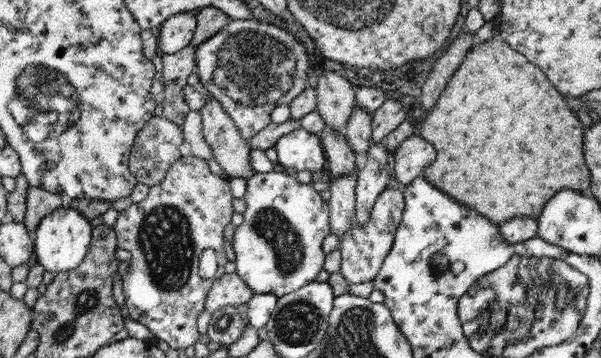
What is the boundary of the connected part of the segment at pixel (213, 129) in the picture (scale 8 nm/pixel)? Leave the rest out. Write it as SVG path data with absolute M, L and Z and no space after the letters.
M211 95L198 110L201 136L212 158L229 178L248 179L254 170L249 164L250 146L242 140L229 115Z

